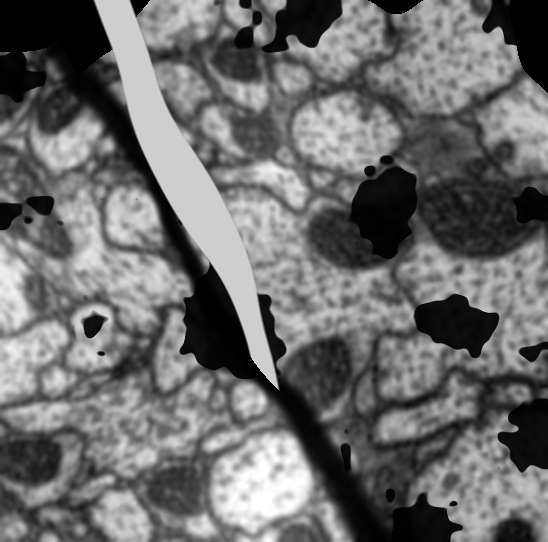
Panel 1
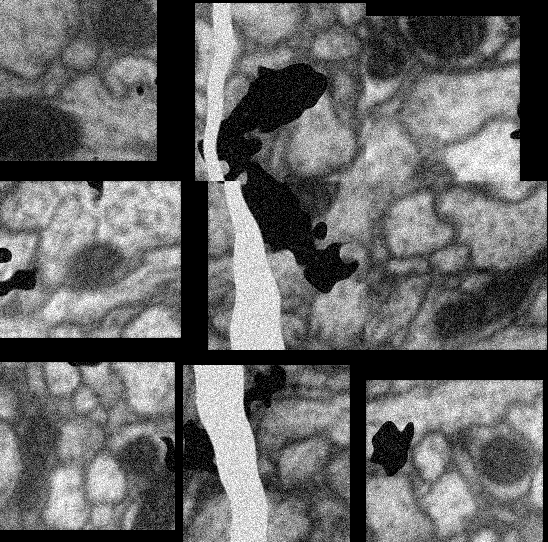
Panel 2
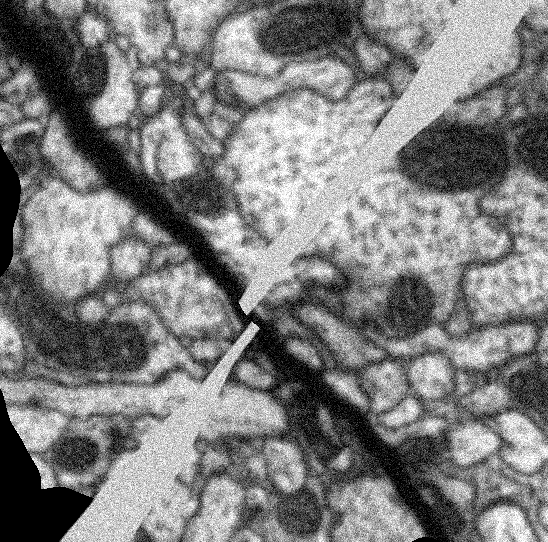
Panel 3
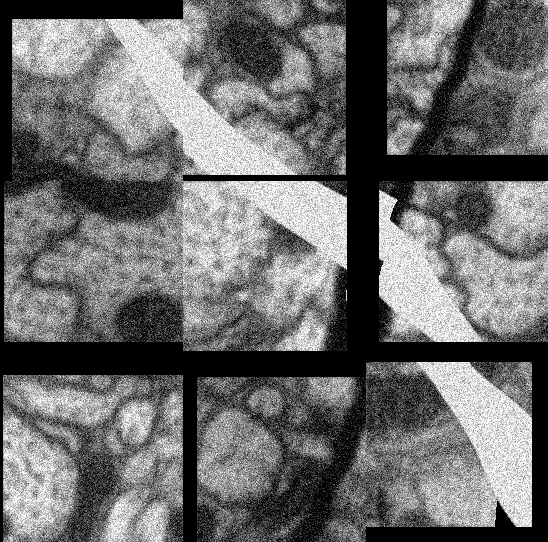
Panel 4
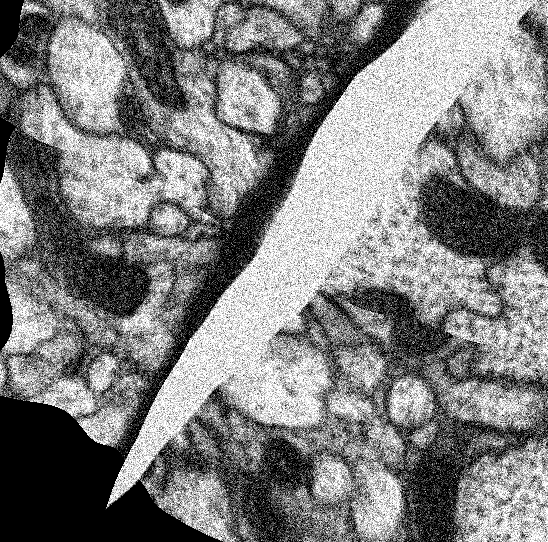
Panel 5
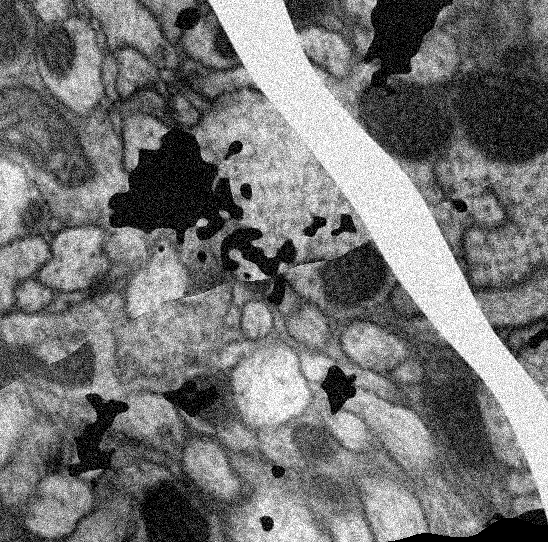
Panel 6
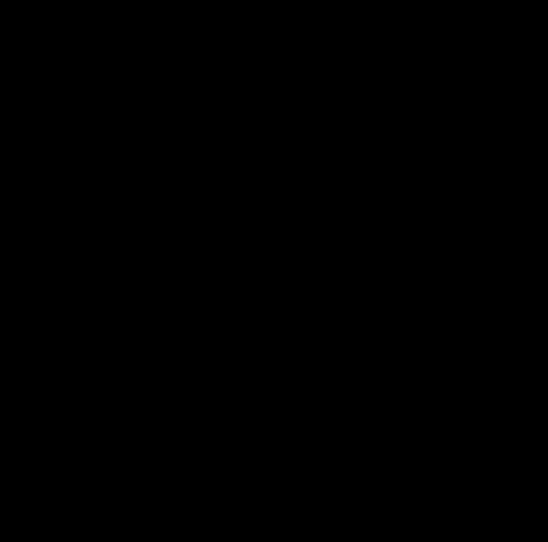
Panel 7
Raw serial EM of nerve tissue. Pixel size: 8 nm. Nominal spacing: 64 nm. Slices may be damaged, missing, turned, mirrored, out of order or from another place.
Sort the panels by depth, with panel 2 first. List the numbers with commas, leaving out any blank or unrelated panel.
2, 3, 4, 5, 6, 1

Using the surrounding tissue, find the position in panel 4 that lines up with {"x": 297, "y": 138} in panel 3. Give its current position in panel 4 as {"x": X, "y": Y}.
{"x": 220, "y": 193}

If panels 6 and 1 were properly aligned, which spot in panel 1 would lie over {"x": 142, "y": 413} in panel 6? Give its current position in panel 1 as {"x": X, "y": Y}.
{"x": 106, "y": 509}

